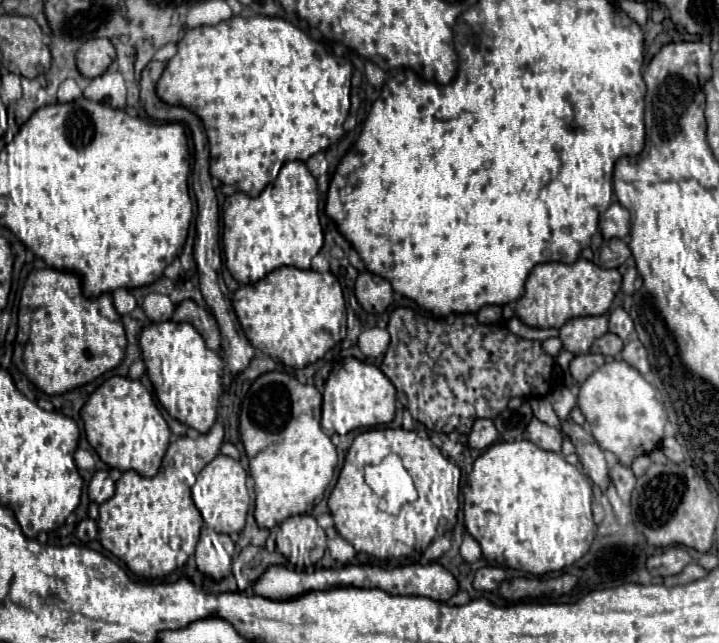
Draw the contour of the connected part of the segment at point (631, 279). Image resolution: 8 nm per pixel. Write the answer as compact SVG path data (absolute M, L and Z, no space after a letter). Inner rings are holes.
M629 266L625 276L623 276L623 292L625 294L633 294L635 292L635 280L637 280L637 270L635 270L635 266Z

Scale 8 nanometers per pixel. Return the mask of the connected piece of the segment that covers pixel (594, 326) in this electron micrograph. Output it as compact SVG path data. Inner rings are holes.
M583 316L569 320L561 330L559 338L565 346L565 350L573 354L587 354L593 340L607 334L609 330L609 320L607 316Z

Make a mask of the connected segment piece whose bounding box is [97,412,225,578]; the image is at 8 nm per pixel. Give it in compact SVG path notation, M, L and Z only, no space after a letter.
M219 412L209 432L195 440L181 436L169 444L163 470L157 476L147 478L135 470L123 472L117 480L113 498L99 506L99 542L107 552L125 562L133 574L143 578L167 578L193 556L201 529L209 526L193 504L191 487L197 475L191 475L190 464L211 462L219 454L223 434L223 416Z

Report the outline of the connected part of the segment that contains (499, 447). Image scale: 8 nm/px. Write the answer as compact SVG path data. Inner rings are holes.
M529 440L497 442L473 462L468 486L463 489L464 524L467 532L479 542L483 556L499 566L515 568L533 576L563 570L587 554L595 538L595 522L591 514L591 482L571 466L563 454L535 448Z

